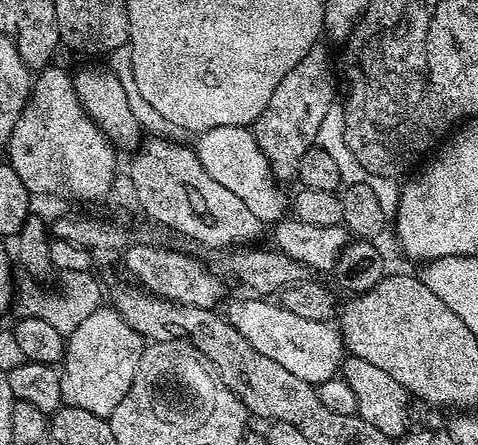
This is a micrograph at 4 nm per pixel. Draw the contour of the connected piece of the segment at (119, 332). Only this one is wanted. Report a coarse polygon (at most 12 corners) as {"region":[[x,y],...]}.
{"region":[[112,307],[66,337],[63,405],[109,419],[144,338]]}

